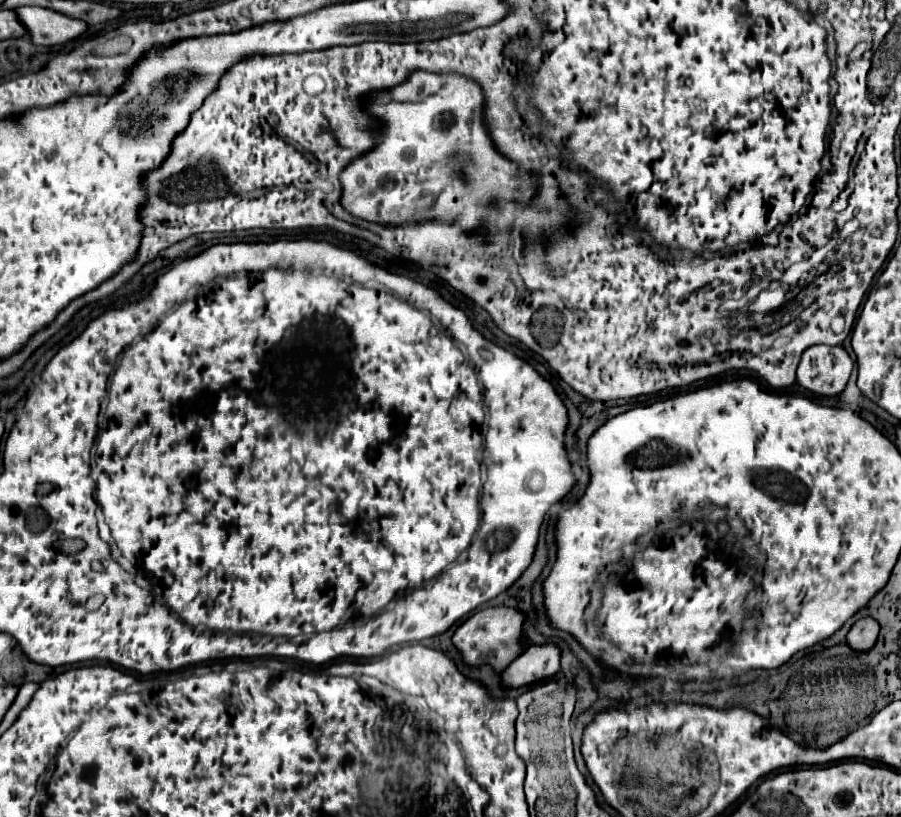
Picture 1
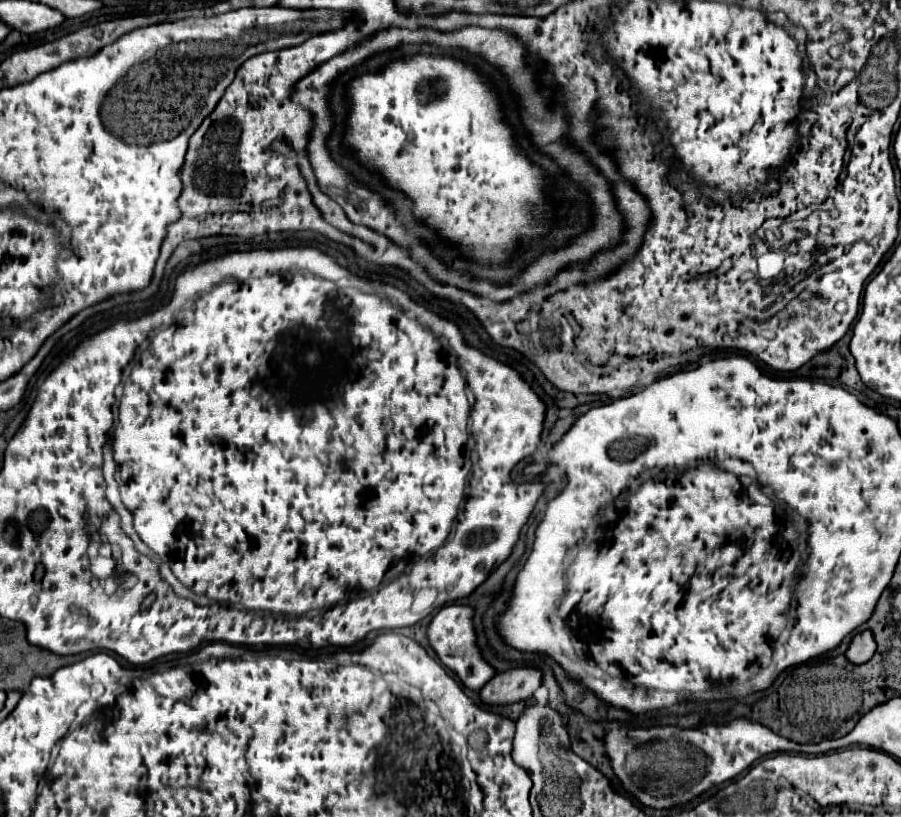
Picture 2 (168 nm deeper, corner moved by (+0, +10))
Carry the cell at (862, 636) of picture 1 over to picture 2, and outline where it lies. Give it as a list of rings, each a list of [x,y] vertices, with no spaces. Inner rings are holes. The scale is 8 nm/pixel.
[[[866,630],[866,632],[860,632],[854,636],[854,640],[850,642],[850,646],[846,650],[846,658],[852,664],[864,664],[872,658],[874,652],[876,652],[876,642],[872,638],[872,632]]]

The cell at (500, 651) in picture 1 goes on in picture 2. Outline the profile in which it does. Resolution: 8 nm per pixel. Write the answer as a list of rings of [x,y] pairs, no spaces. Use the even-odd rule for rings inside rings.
[[[444,606],[430,620],[426,634],[428,634],[430,646],[434,648],[440,662],[444,666],[448,666],[450,670],[454,670],[466,688],[480,690],[494,676],[494,668],[484,662],[484,658],[480,656],[480,650],[476,646],[476,636],[474,636],[474,628],[472,628],[472,608],[468,608],[468,606]]]

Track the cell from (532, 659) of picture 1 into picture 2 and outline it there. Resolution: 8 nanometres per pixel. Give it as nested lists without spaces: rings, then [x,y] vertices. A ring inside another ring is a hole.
[[[516,668],[496,674],[482,690],[480,700],[488,706],[506,706],[528,700],[542,684],[542,672],[536,668]]]

